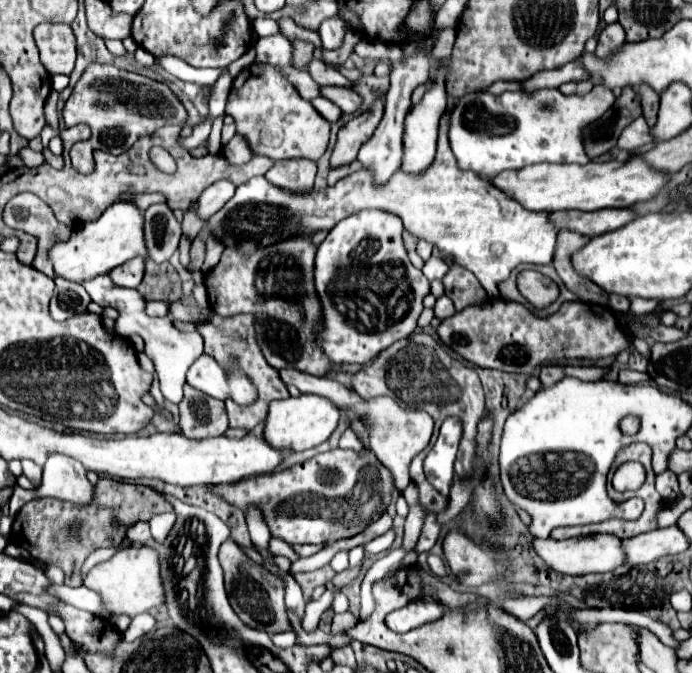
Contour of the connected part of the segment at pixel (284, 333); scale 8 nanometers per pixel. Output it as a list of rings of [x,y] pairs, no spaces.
[[[295,236],[283,242],[277,242],[275,246],[257,250],[251,258],[243,258],[235,250],[225,250],[219,264],[205,274],[205,286],[209,294],[209,304],[221,318],[231,318],[237,314],[253,314],[255,318],[255,332],[259,348],[265,356],[265,360],[277,368],[277,370],[299,370],[313,376],[325,376],[331,370],[331,360],[323,354],[321,348],[315,346],[315,338],[319,334],[317,324],[321,320],[321,304],[315,292],[313,284],[313,260],[315,260],[317,246],[311,244],[309,236]]]

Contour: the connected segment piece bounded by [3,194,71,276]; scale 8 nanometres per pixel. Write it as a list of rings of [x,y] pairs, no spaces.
[[[17,194],[15,198],[11,198],[3,210],[3,220],[9,228],[19,228],[39,238],[39,250],[33,268],[47,276],[53,276],[53,266],[47,260],[45,252],[57,242],[57,238],[67,240],[71,228],[55,222],[55,218],[49,216],[49,206],[33,194]]]

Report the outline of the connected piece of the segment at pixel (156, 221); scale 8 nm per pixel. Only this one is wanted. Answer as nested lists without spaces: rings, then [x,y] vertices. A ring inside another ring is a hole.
[[[151,204],[145,210],[145,242],[151,260],[161,264],[173,256],[181,238],[181,224],[167,204]]]

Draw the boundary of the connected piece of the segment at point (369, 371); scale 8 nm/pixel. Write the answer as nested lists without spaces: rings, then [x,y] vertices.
[[[415,332],[405,340],[395,342],[387,350],[381,350],[367,366],[357,370],[351,378],[351,388],[361,396],[361,398],[375,398],[375,396],[389,396],[395,402],[399,402],[401,408],[411,408],[411,410],[425,410],[433,420],[435,420],[435,430],[431,444],[413,458],[411,464],[411,480],[419,488],[419,496],[423,506],[427,510],[443,512],[449,506],[449,498],[441,496],[425,478],[423,474],[423,460],[427,452],[431,450],[439,426],[445,418],[449,416],[459,416],[463,420],[463,438],[459,444],[457,460],[455,460],[455,474],[459,478],[467,476],[473,470],[473,460],[475,460],[475,434],[477,434],[477,422],[485,414],[485,398],[483,398],[483,388],[479,382],[479,376],[473,368],[463,366],[461,362],[453,360],[439,344],[433,340],[427,332]]]

